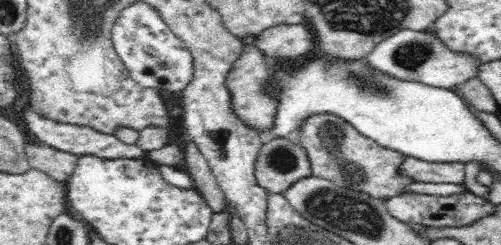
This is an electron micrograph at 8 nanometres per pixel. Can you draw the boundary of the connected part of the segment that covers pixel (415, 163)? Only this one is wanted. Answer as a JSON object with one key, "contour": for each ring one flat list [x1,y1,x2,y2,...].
{"contour":[[407,156,405,172,417,181,425,183,455,183,463,185,467,175,467,162,457,160,450,162,432,162]]}

